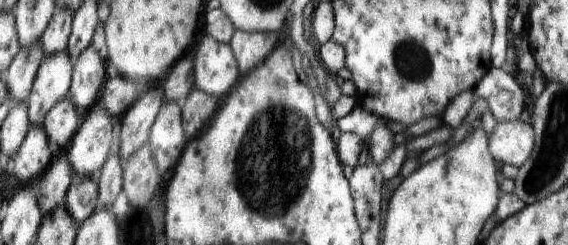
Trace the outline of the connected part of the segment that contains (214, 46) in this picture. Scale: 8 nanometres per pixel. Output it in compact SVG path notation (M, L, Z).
M207 35L193 61L194 87L209 95L225 95L239 82L239 66L230 44Z

